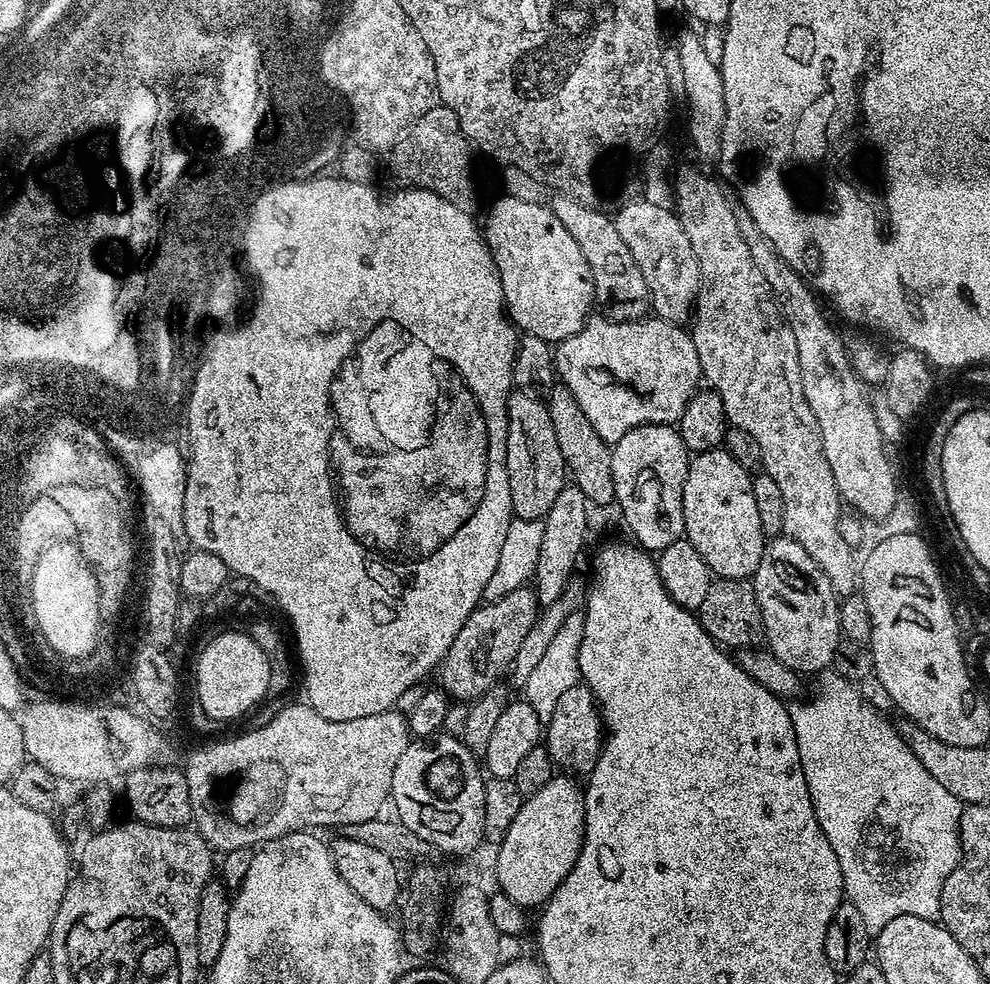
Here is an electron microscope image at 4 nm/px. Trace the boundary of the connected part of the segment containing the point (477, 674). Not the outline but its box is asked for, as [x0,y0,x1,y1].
[439,586,542,702]

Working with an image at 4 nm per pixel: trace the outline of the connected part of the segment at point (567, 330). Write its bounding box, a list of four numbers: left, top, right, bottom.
[482,195,596,342]

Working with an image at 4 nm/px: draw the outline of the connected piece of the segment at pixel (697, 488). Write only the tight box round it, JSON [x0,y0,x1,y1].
[682,452,766,580]

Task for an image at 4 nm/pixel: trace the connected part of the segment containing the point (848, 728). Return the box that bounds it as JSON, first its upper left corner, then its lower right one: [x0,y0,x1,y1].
[788,674,965,934]

